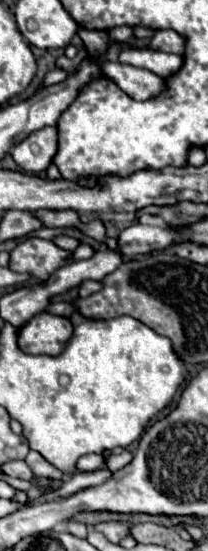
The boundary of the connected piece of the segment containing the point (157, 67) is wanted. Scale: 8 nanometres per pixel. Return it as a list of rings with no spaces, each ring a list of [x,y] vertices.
[[[145,49],[121,51],[119,61],[133,65],[133,67],[147,69],[159,77],[167,77],[167,73],[175,73],[175,69],[179,69],[179,65],[183,65],[181,55],[163,53],[163,51],[145,51]]]

